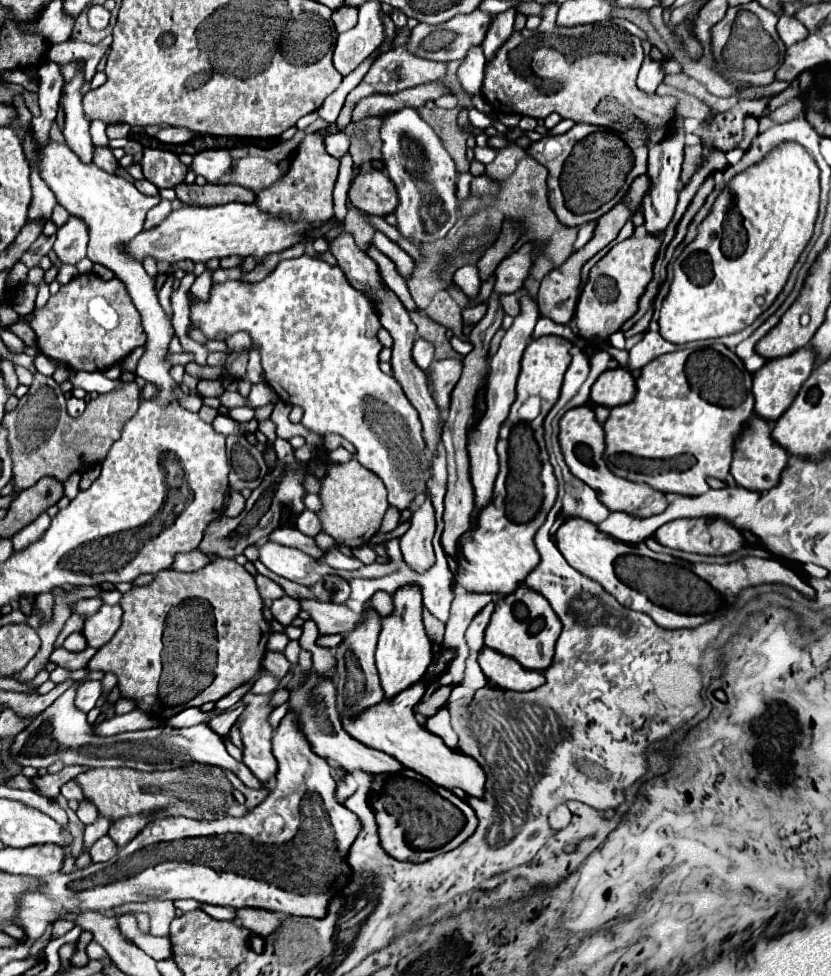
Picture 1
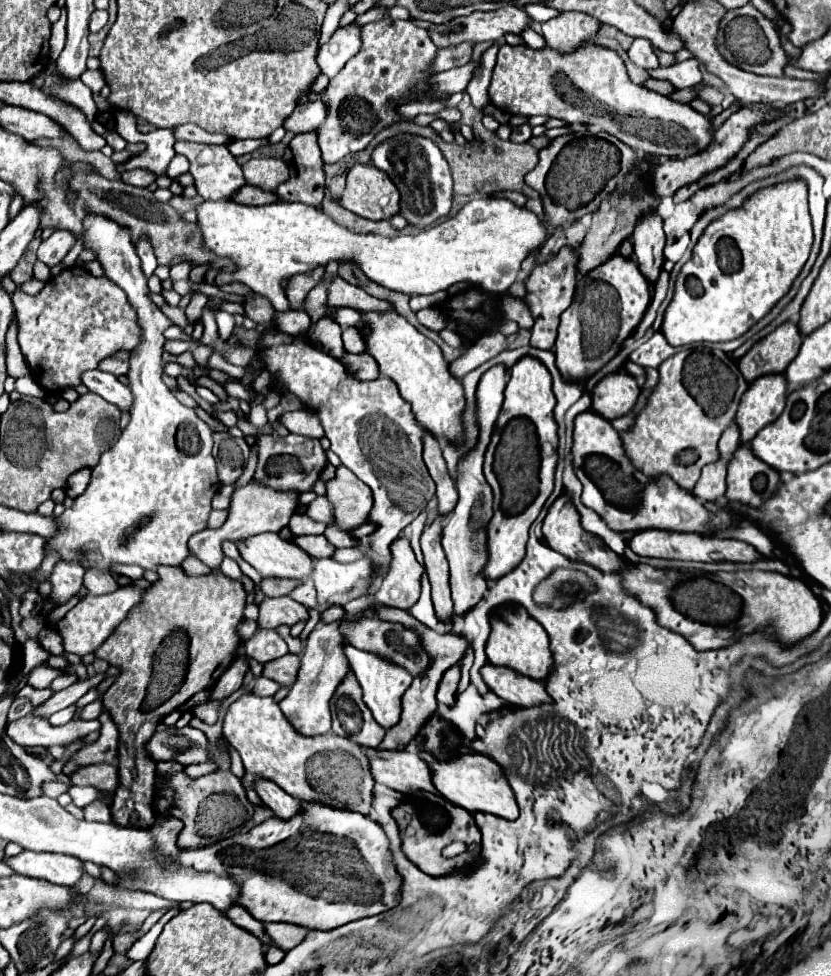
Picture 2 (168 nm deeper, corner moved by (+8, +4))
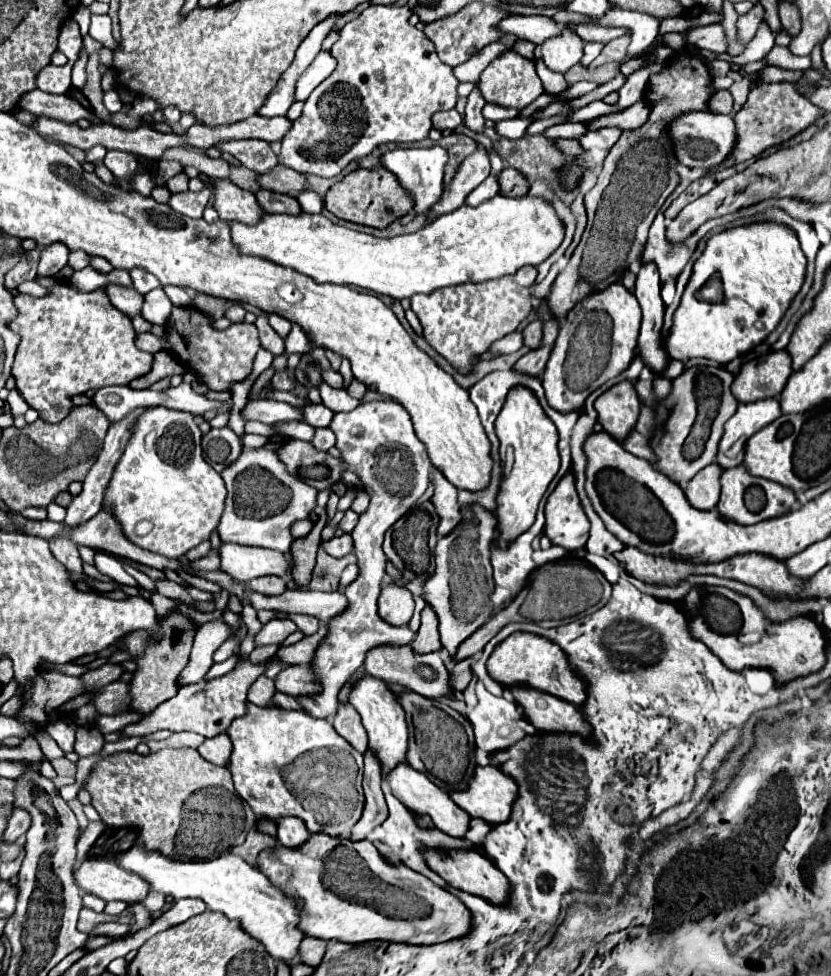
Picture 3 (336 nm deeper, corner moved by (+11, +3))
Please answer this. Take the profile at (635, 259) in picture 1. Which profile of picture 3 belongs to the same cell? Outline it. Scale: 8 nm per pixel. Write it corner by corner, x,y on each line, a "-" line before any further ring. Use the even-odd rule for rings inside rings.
612,283
608,289
594,293
586,301
578,303
562,323
542,373
542,387
548,405
558,413
572,413
582,409
586,397
594,389
628,369
638,343
640,319
640,305
636,297
622,287
622,283

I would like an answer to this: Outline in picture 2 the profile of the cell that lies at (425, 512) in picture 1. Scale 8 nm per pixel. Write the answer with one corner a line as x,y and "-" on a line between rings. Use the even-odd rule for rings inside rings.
399,536
397,542
393,542
393,550
391,550
391,568
381,584
381,588
377,592
363,595
343,605
347,613
356,615
364,612
366,608
374,605
393,606
393,608
401,608
401,610
409,610
417,598
419,598
419,588
421,588
421,574
423,574
423,564
417,562
417,556
411,548
409,538

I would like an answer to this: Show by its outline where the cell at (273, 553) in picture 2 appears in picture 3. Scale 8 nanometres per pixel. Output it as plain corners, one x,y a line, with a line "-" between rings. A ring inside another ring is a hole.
226,543
220,547
220,571
232,575
240,583
248,583
264,575
278,575
282,579
290,575
284,553
236,543

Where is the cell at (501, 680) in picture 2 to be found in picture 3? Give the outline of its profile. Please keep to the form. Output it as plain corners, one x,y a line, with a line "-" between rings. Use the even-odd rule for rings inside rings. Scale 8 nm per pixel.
510,689
518,705
524,709
528,721
538,731
554,731
554,733
572,733
582,735
582,739
590,739
590,725
584,721
578,707
556,699
548,693
536,689

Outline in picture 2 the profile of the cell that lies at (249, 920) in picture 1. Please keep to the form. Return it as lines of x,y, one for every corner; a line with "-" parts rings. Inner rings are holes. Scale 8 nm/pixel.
265,922
265,934
281,948
281,950
291,950
293,946
297,946
303,936
305,930
293,930
293,924
283,924
283,922

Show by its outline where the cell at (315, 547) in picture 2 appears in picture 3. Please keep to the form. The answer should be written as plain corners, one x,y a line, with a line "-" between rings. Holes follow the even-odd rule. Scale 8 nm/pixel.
344,533
342,537
334,537
330,541
324,541
322,547
332,557
344,557
352,551
352,537
348,533

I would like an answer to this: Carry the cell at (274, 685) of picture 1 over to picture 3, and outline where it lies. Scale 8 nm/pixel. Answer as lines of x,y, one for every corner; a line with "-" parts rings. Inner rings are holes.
262,675
262,677
258,677
258,679
254,681
254,685
250,687
250,691
248,691
248,701
254,703
254,705
260,705
260,707
274,705
274,701
272,701
274,693
276,693
274,681

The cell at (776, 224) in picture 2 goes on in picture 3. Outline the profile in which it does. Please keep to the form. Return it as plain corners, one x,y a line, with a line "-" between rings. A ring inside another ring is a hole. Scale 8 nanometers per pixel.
754,223
746,227
726,229
708,239
708,247
694,263
694,271
690,283
682,295
680,307
674,313
674,325
666,339
666,349
672,359
710,359
720,365
728,365
730,361
742,357
756,345
760,345
782,321
788,311
792,299
798,295
806,277
806,257
800,249
800,243
784,225
778,223
-
712,279
718,279
722,285
722,299
708,301
700,297
700,289
706,287

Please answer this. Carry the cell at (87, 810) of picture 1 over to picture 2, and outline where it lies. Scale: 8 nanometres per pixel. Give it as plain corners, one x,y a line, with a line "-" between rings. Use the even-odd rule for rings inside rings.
99,800
91,802
89,806
85,806
83,812
85,812
85,820
97,820
97,822
109,822
109,820
111,820
109,806
105,806
105,804
99,802

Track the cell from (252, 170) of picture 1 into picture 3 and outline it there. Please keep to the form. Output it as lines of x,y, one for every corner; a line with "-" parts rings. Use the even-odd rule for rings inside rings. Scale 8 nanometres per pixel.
276,165
266,175
258,175
258,183
262,189
278,191
278,193
284,193
290,197
298,197
302,191
308,189
306,175
302,175
290,167
284,167
284,165

